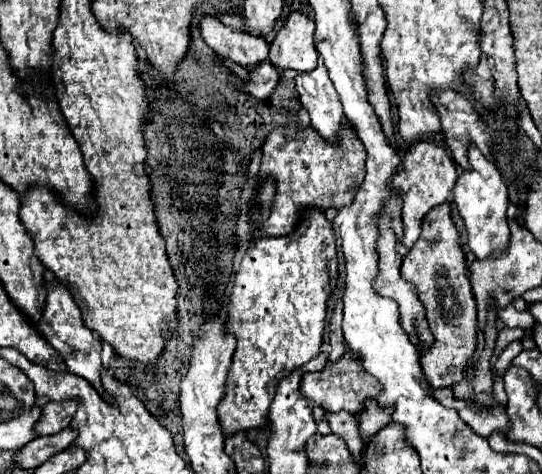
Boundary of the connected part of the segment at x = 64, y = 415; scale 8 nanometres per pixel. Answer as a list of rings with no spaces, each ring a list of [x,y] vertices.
[[[49,401],[41,409],[41,417],[35,425],[35,435],[43,437],[43,435],[59,433],[61,429],[65,429],[69,425],[75,411],[77,411],[77,401],[63,401],[63,403]]]

